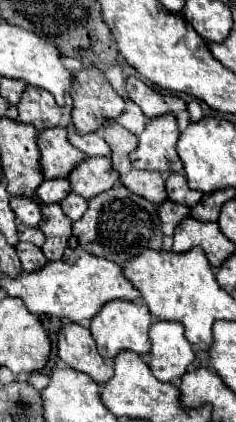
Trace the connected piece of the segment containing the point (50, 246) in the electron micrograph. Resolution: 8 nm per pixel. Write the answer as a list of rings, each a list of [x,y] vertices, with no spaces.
[[[43,204],[41,206],[41,222],[39,230],[45,234],[43,254],[47,260],[59,260],[63,256],[63,250],[67,246],[67,240],[71,238],[71,218],[65,216],[59,204]]]

